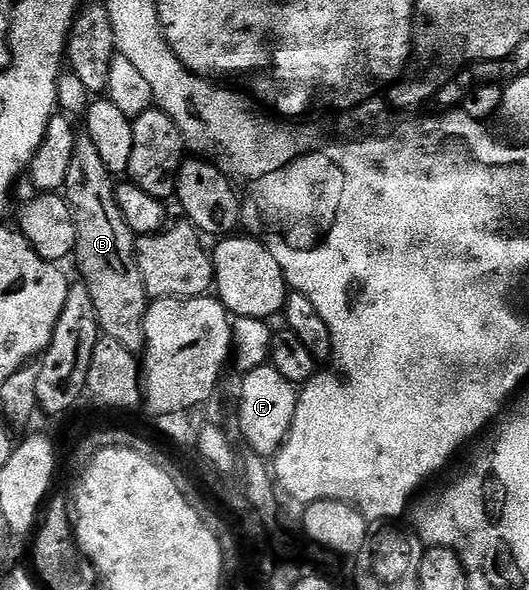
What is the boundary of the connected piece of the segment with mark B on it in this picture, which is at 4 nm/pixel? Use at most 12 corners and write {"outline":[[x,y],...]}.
{"outline":[[79,135],[64,200],[99,330],[138,355],[148,298],[115,178]]}

